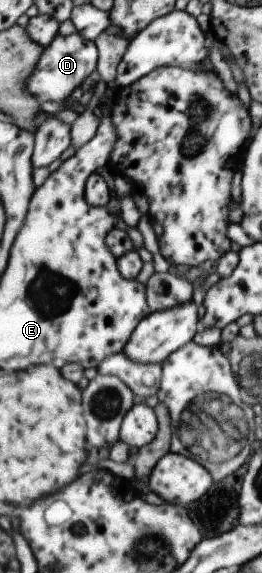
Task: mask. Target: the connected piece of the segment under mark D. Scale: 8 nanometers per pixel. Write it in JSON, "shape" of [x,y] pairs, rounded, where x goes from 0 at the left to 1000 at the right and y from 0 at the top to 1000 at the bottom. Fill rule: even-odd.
{"shape":[[[294,56],[271,63],[225,61],[187,80],[168,82],[156,105],[137,112],[122,140],[107,143],[107,155],[153,178],[252,180],[263,168],[317,147],[324,136],[347,133],[374,119],[374,80],[351,70],[332,70]]]}

